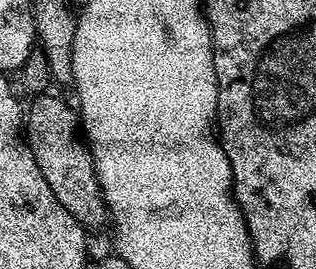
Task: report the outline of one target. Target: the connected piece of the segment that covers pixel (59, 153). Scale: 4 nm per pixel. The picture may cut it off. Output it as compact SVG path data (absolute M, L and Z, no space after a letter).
M38 95L24 113L24 140L30 153L40 167L40 175L48 179L52 195L68 207L68 211L87 230L98 229L107 224L106 203L102 199L102 188L96 175L90 146L80 136L80 118L73 104L65 105L58 97Z

